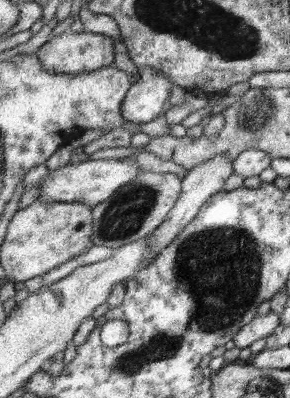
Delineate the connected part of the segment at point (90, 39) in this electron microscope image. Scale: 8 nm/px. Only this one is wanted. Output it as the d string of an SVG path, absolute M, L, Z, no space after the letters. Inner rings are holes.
M86 31L62 33L50 37L36 52L36 55L51 73L77 75L81 72L98 71L112 65L116 58L116 44L112 37L104 34Z

